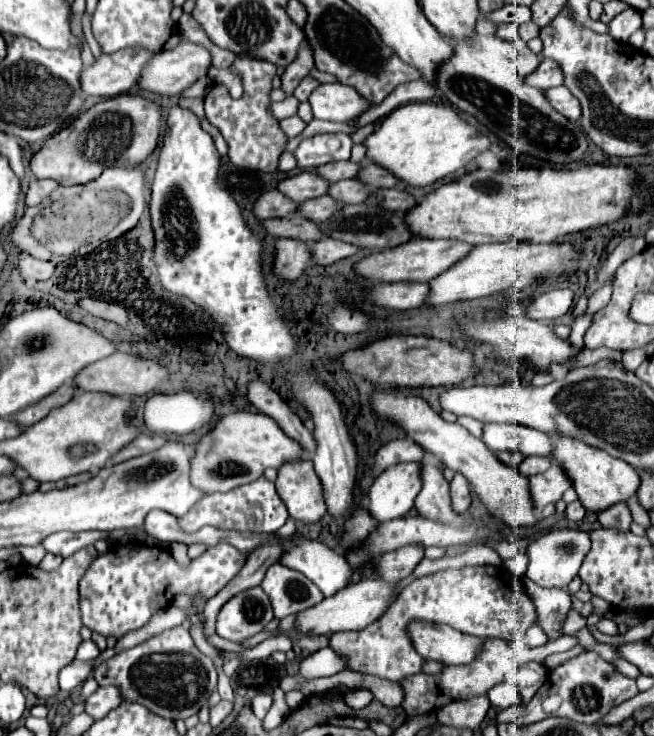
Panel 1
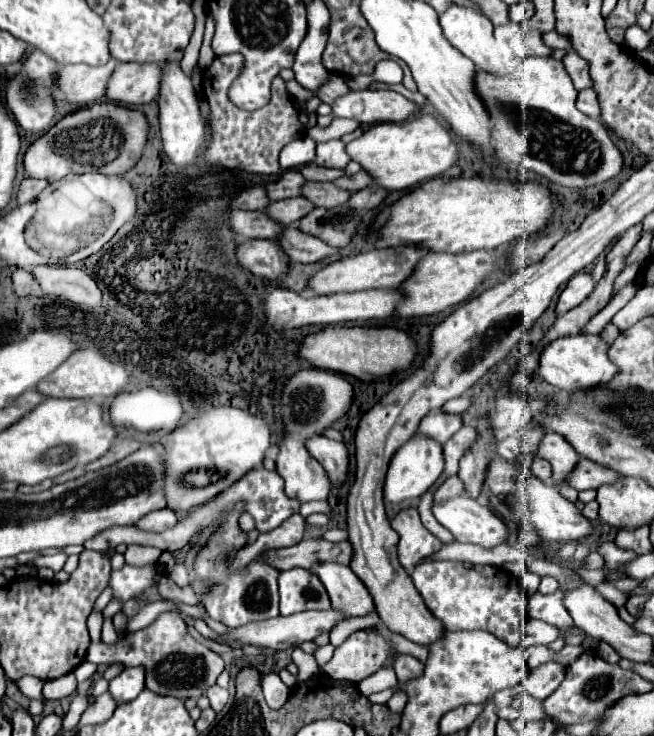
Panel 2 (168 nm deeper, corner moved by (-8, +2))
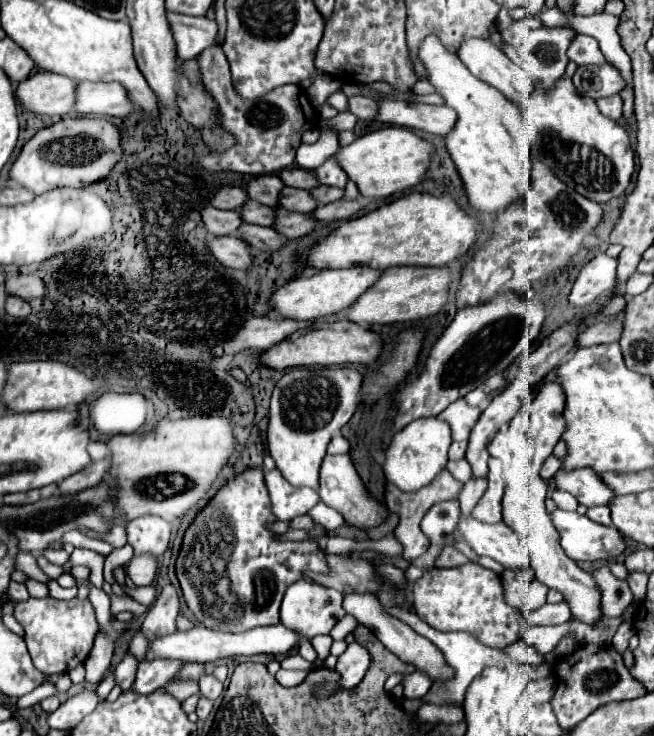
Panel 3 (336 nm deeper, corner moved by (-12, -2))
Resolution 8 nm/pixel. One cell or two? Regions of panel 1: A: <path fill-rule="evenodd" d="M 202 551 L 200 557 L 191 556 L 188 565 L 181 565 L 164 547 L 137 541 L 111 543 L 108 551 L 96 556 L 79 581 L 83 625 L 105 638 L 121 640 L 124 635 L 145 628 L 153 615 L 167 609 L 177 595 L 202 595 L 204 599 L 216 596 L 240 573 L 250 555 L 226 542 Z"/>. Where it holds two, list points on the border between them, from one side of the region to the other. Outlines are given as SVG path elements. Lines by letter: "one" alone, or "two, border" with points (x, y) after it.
A: one

